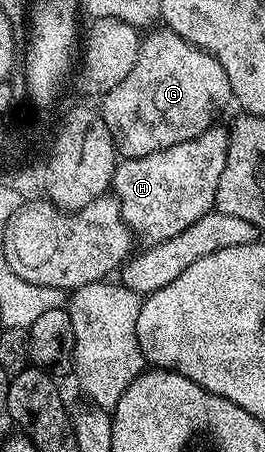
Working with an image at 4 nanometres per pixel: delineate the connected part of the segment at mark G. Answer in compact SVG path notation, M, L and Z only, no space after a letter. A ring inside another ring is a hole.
M154 28L152 30L154 33L142 40L139 59L135 59L131 75L127 75L123 83L119 83L111 92L104 94L99 101L103 123L107 123L107 131L111 131L113 136L113 146L117 148L122 158L151 155L155 151L175 147L175 143L187 143L187 139L203 135L203 131L214 128L213 116L231 101L227 71L223 71L216 57L190 45L172 29L160 28Z

